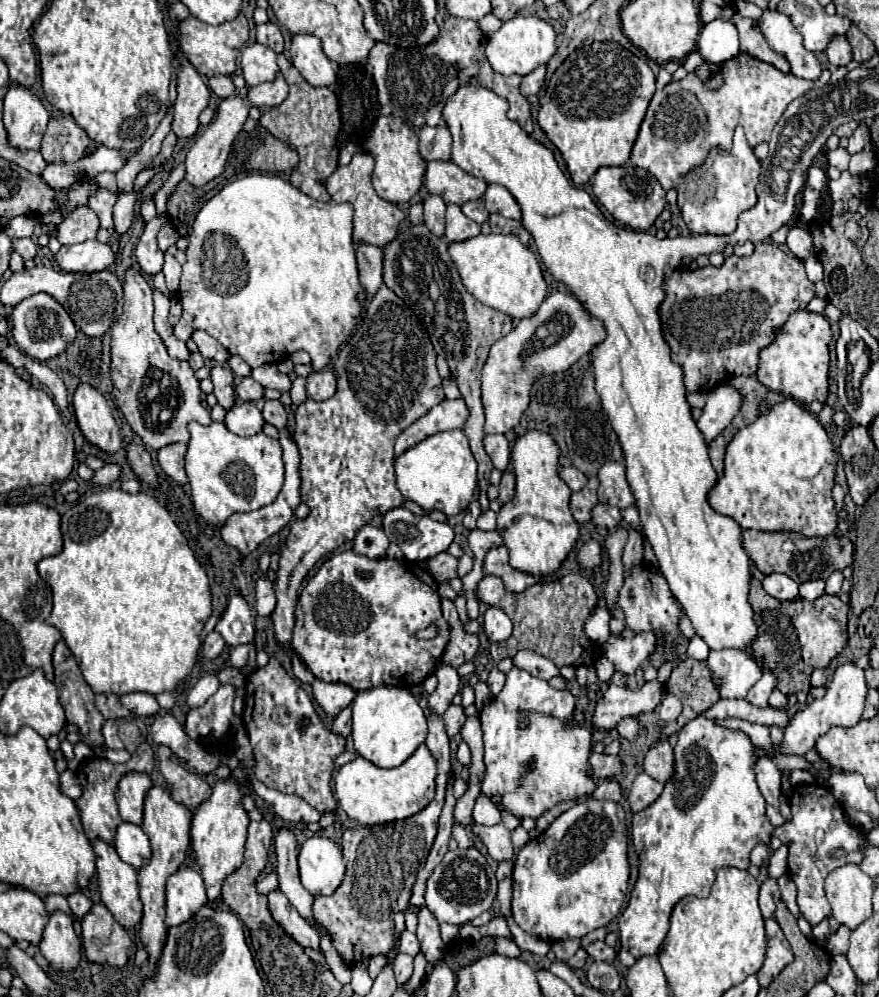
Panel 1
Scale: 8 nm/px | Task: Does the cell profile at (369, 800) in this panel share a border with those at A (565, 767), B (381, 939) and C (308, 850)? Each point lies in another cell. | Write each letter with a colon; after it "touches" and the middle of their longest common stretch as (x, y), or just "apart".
A: apart
B: touches (426, 804)
C: apart

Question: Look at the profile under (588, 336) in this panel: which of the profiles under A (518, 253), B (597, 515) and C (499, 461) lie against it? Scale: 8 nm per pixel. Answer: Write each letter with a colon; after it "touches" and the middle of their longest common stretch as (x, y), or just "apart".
A: touches (537, 309)
B: apart
C: touches (496, 433)

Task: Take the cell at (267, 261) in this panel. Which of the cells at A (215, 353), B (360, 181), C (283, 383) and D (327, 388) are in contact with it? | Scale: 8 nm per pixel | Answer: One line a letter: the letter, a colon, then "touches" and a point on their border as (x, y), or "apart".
A: touches (212, 337)
B: touches (353, 217)
C: touches (265, 363)
D: touches (321, 369)

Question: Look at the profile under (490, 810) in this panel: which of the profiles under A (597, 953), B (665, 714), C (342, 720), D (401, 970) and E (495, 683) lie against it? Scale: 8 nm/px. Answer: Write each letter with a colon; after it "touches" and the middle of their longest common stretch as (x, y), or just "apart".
A: apart
B: apart
C: apart
D: apart
E: apart

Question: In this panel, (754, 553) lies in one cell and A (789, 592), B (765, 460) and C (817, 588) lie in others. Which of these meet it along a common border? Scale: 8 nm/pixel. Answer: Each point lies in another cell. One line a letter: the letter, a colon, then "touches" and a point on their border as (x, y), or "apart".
A: touches (783, 574)
B: touches (789, 531)
C: touches (812, 579)

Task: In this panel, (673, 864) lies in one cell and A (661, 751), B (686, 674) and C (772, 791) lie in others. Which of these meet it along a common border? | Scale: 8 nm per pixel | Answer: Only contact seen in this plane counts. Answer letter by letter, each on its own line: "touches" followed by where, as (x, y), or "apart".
A: touches (674, 765)
B: touches (689, 721)
C: touches (755, 780)

